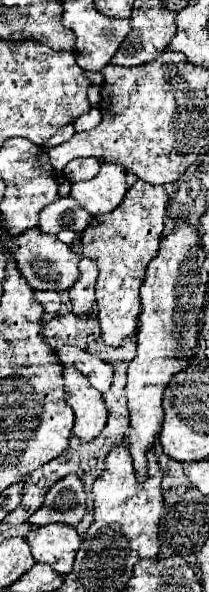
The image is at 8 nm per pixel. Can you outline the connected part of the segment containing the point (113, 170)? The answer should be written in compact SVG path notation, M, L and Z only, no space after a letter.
M103 162L95 178L71 184L71 198L75 198L91 216L107 214L111 208L121 204L127 192L125 170L119 164Z

